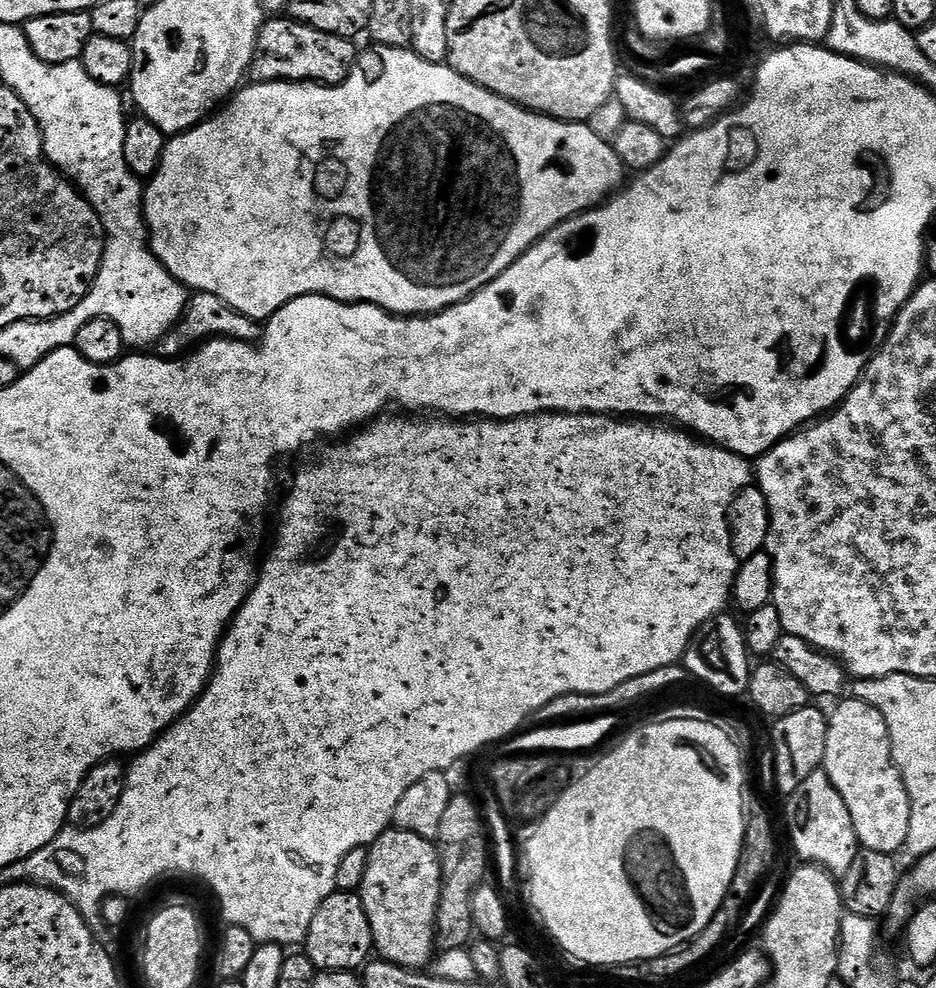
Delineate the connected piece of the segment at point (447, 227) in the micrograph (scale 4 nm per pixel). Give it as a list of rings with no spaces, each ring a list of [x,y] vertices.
[[[372,46],[369,49],[369,52],[361,51],[357,55],[356,64],[352,67],[352,73],[345,78],[343,84],[325,86],[311,82],[293,82],[291,80],[252,82],[249,83],[249,88],[247,86],[241,87],[219,111],[209,115],[208,119],[201,120],[195,128],[171,137],[165,143],[164,157],[160,159],[160,167],[156,169],[156,175],[147,181],[142,207],[153,254],[163,262],[166,270],[170,270],[170,274],[174,274],[176,280],[184,283],[185,288],[193,293],[205,292],[206,294],[214,294],[218,298],[222,298],[222,302],[226,302],[234,311],[250,317],[254,322],[266,322],[286,302],[290,302],[299,296],[311,295],[329,296],[335,300],[342,301],[344,304],[377,304],[380,308],[385,308],[388,312],[398,316],[426,316],[433,312],[440,312],[443,308],[461,304],[469,296],[475,294],[479,288],[485,288],[490,281],[501,276],[522,253],[528,251],[533,244],[538,243],[548,231],[552,228],[557,228],[565,220],[570,220],[590,208],[597,207],[601,202],[609,199],[625,183],[624,175],[626,175],[626,169],[624,163],[618,158],[615,147],[607,139],[596,134],[587,123],[554,120],[552,117],[542,116],[538,112],[529,112],[527,108],[522,108],[519,104],[512,104],[509,100],[503,100],[501,96],[496,96],[490,90],[470,82],[465,76],[458,75],[455,70],[448,67],[447,63],[431,64],[408,48]]]

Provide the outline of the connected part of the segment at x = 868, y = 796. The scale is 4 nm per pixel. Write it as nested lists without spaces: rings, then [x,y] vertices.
[[[844,698],[837,704],[840,705],[828,716],[822,771],[828,775],[838,794],[842,794],[846,810],[850,810],[859,847],[899,853],[910,830],[910,798],[904,779],[892,761],[886,718],[882,718],[874,706],[855,698]]]

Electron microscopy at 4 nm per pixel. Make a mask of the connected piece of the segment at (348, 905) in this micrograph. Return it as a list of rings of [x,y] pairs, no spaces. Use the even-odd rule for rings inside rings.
[[[332,892],[318,906],[314,922],[310,922],[308,937],[302,945],[303,951],[314,962],[320,972],[356,972],[363,969],[373,955],[372,931],[356,892]]]

